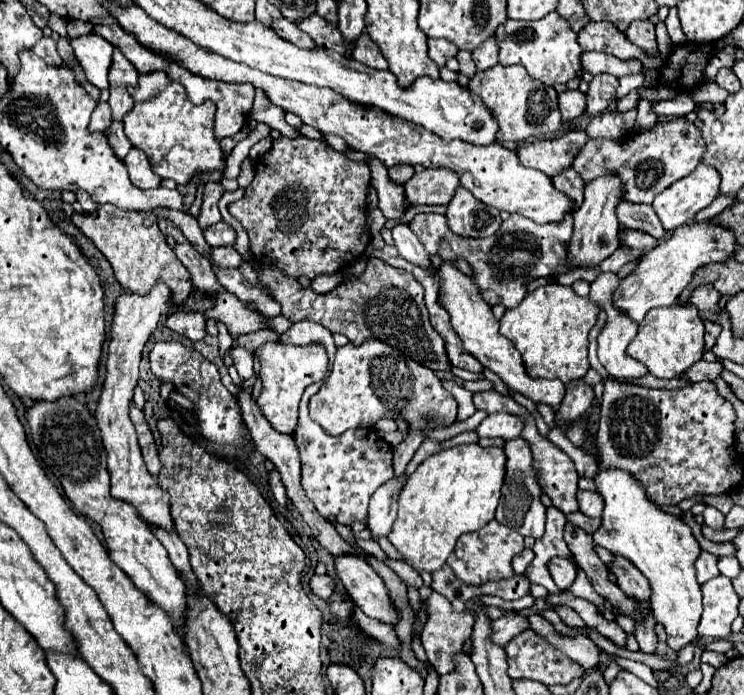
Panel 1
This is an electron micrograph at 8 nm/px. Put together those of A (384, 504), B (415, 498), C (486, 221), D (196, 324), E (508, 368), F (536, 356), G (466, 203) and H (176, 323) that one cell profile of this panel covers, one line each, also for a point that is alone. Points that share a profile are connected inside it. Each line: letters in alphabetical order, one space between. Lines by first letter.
A
B
C G
D H
E
F

